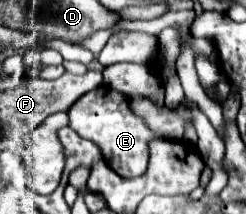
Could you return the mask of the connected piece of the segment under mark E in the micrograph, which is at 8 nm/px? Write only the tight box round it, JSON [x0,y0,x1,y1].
[68,85,158,177]

